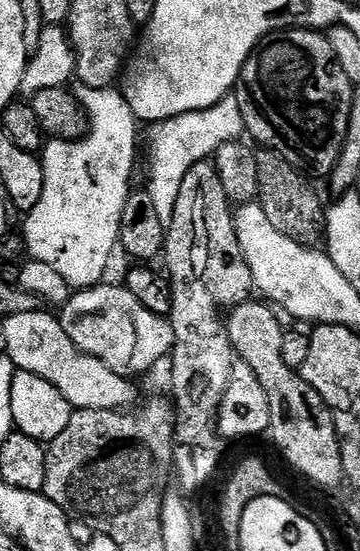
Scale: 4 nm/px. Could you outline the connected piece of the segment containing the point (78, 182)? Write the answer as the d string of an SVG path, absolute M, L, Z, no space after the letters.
M80 85L78 89L79 89L79 94L77 94L77 101L81 105L83 105L83 107L85 108L85 112L87 113L87 124L89 129L87 133L83 135L82 138L76 138L75 141L73 142L65 142L62 140L51 140L51 141L48 141L46 145L44 145L41 151L41 161L43 164L43 171L45 172L45 188L41 188L41 200L37 204L37 208L33 208L32 210L26 211L24 218L27 218L27 219L24 220L23 229L21 229L21 235L24 241L26 242L26 253L30 255L30 257L34 259L34 261L36 262L40 262L41 264L50 264L50 266L52 266L52 268L54 268L55 271L58 274L60 274L60 276L64 278L65 281L67 281L71 285L72 291L87 290L91 286L100 285L100 283L102 283L104 279L106 279L103 277L105 277L107 274L107 265L110 264L111 257L114 256L115 250L117 254L117 247L119 246L119 229L121 228L121 212L125 212L125 200L127 199L127 195L132 193L132 190L133 190L133 185L131 186L131 173L133 173L135 170L135 122L137 122L137 115L133 113L133 111L131 111L131 109L129 108L129 104L127 103L126 97L124 97L124 95L120 93L120 91L118 94L117 92L118 89L108 88L108 89L102 90L101 88L89 88L88 86L84 86L84 85Z

